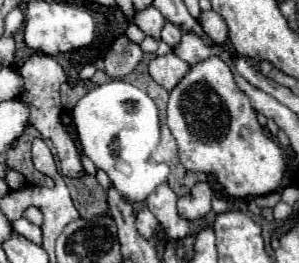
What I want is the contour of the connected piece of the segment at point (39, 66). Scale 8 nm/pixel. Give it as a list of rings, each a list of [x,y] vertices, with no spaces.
[[[34,53],[32,57],[26,59],[26,63],[18,69],[18,75],[24,79],[24,89],[20,93],[22,101],[26,101],[30,105],[30,125],[34,125],[40,135],[44,139],[50,139],[54,149],[56,149],[56,155],[58,155],[58,161],[60,161],[60,169],[66,177],[78,177],[80,171],[84,171],[82,167],[82,161],[78,157],[78,151],[76,151],[76,145],[74,141],[70,139],[70,135],[64,131],[62,123],[60,123],[60,115],[62,115],[62,105],[60,105],[60,85],[68,79],[66,71],[60,67],[60,63],[56,59],[52,59],[50,55],[42,55],[42,53]]]

